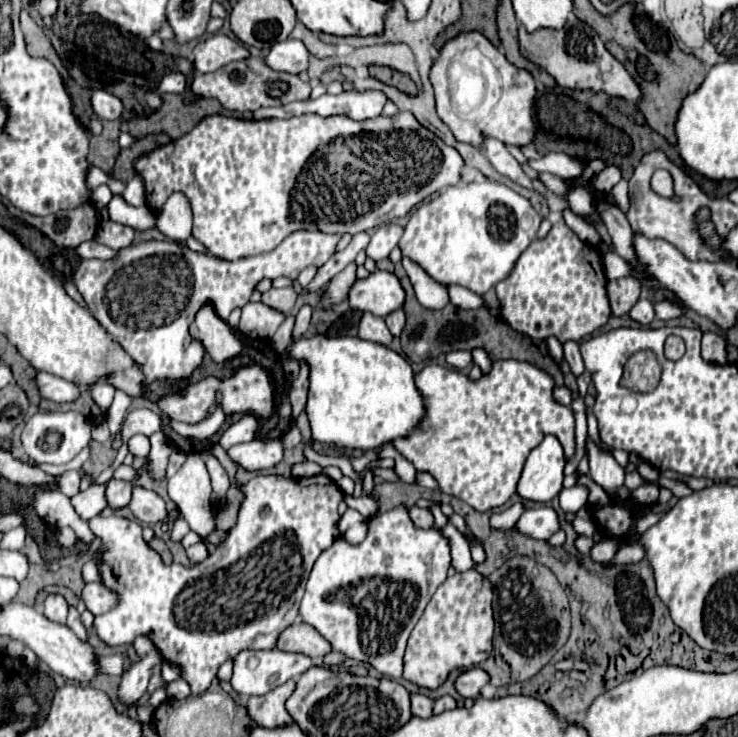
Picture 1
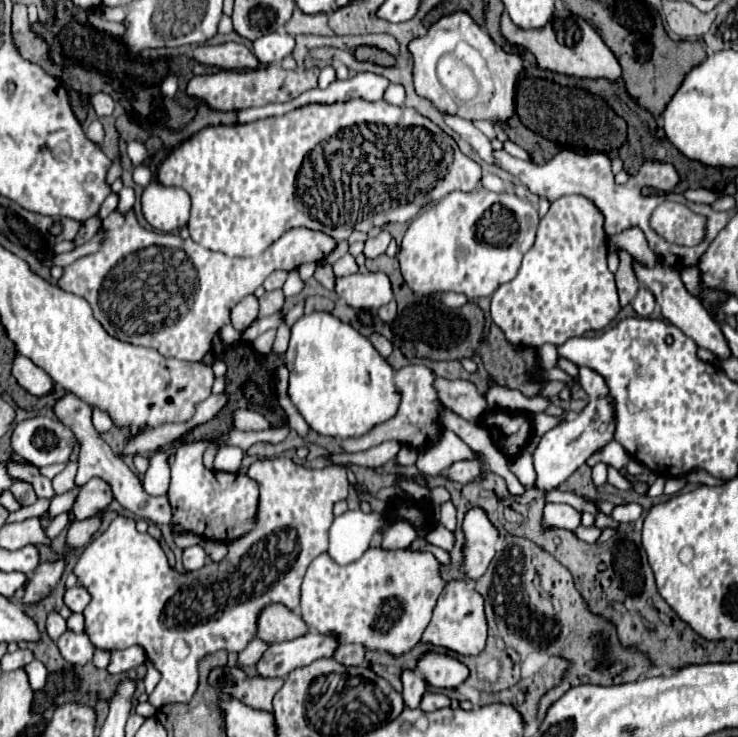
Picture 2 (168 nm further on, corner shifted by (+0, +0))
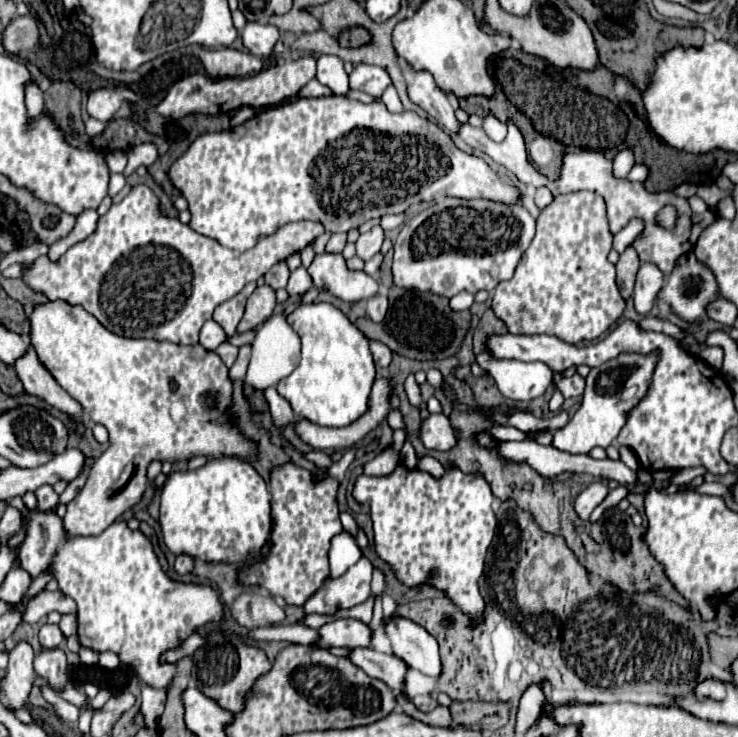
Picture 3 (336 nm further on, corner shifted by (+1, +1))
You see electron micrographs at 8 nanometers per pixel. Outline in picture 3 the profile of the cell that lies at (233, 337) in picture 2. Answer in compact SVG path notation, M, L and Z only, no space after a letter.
M208 320L202 326L202 330L200 330L200 344L206 350L216 350L224 340L226 340L226 334L222 332L222 328L218 328L218 324L214 324L214 320Z

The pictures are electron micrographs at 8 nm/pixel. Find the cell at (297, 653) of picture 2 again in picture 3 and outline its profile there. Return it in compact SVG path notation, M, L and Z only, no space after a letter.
M336 620L320 628L320 642L316 642L320 648L328 646L344 646L344 648L356 648L372 646L372 630L368 624L360 620Z

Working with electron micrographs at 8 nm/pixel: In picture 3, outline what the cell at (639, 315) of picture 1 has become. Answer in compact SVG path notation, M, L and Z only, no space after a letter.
M642 262L636 276L636 290L634 290L634 306L640 314L650 312L662 284L664 284L664 274L658 270L658 266L652 262Z

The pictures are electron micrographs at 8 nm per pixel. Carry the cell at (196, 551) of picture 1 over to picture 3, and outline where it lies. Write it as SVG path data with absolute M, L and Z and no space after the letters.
M186 554L176 556L176 562L174 562L174 572L176 572L176 574L180 574L180 576L190 574L192 568L194 568L194 562L192 562L190 556L186 556Z

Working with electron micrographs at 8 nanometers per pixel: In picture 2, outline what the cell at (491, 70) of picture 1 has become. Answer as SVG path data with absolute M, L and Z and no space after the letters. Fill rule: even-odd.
M453 13L439 19L425 37L411 41L409 51L413 55L413 81L421 97L429 99L435 109L457 115L469 121L487 119L493 123L507 123L515 115L515 89L523 63L517 55L505 53L493 43L489 33L479 27L467 13ZM439 65L461 67L461 79L447 81L439 73ZM455 91L467 91L467 103L457 101Z

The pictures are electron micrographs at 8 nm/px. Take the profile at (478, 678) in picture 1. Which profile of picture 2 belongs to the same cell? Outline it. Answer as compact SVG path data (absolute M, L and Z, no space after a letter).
M427 653L417 669L423 673L427 683L439 689L455 689L461 683L469 679L469 669L461 661L449 657L449 655L437 655L437 653Z

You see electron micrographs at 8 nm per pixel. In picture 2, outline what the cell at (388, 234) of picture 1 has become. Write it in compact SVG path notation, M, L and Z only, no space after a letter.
M383 229L377 237L373 237L373 239L367 239L365 241L365 257L367 259L375 259L375 257L379 257L379 255L383 255L385 253L385 249L389 247L389 243L391 243L391 233L387 231L387 229Z

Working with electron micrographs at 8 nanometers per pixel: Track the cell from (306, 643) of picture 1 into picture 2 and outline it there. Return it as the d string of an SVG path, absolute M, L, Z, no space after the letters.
M269 605L259 615L257 637L263 639L267 645L291 641L291 639L303 637L307 633L309 633L309 629L307 629L305 621L301 619L301 615L289 611L285 605Z

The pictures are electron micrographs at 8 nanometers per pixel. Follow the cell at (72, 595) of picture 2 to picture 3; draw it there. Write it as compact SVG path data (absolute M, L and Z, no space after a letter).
M40 592L36 596L32 596L24 606L12 606L18 608L22 612L22 622L34 624L40 618L48 616L50 612L60 612L60 614L76 614L76 604L72 598L68 598L66 594L58 592Z

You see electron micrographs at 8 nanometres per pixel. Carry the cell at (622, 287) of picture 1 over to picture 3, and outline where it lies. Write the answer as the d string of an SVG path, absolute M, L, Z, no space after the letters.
M630 246L620 254L616 264L616 282L624 300L628 300L634 292L634 280L636 280L638 268L640 268L640 258L636 250Z

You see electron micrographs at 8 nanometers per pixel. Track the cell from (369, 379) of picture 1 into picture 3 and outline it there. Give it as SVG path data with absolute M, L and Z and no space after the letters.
M328 302L298 306L288 314L288 324L302 340L302 360L288 378L278 382L278 394L290 402L298 418L320 426L340 428L360 418L368 408L368 394L376 378L368 338Z

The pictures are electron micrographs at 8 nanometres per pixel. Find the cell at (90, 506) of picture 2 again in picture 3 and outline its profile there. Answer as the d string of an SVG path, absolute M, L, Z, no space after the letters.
M78 476L76 480L68 482L66 490L60 494L60 502L62 502L62 504L68 504L68 502L70 502L78 492L80 492L80 488L84 486L84 482L86 482L86 476Z

